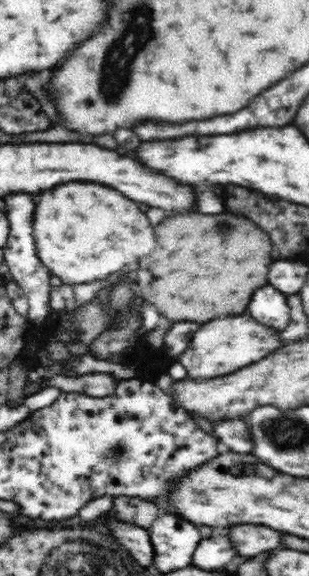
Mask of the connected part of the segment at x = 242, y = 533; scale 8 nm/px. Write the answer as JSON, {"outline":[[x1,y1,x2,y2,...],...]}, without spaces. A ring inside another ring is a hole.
{"outline":[[244,524,244,526,232,526,230,530,222,530,226,532,226,537,234,544,234,549,238,552,238,558,250,559,252,556,262,556,260,552,268,552,268,550,280,549,280,531,272,530,264,525]]}

